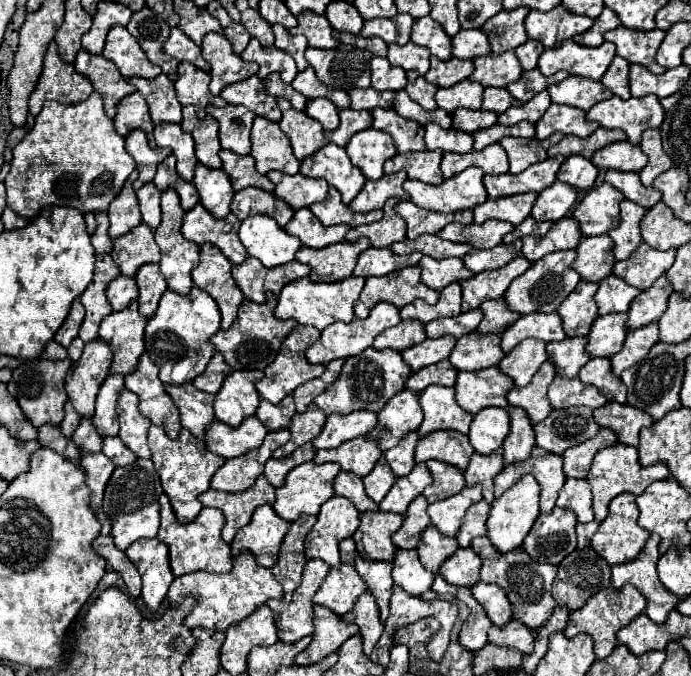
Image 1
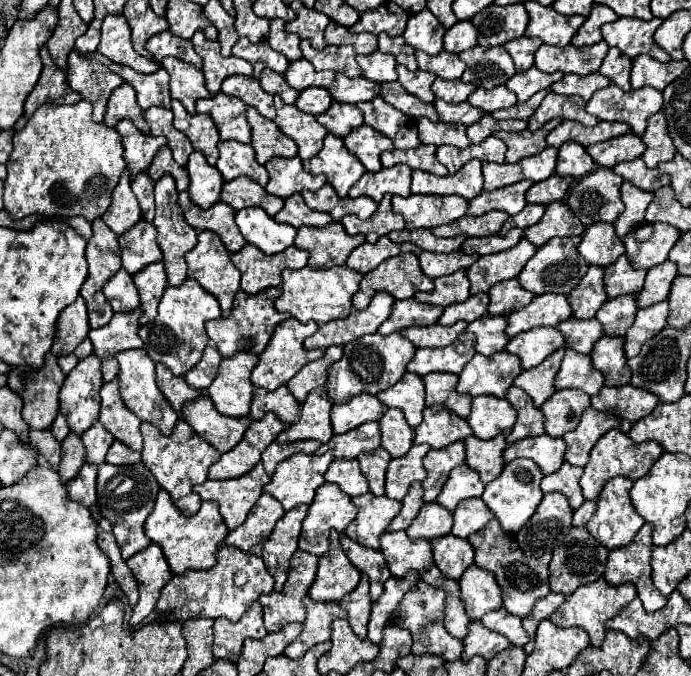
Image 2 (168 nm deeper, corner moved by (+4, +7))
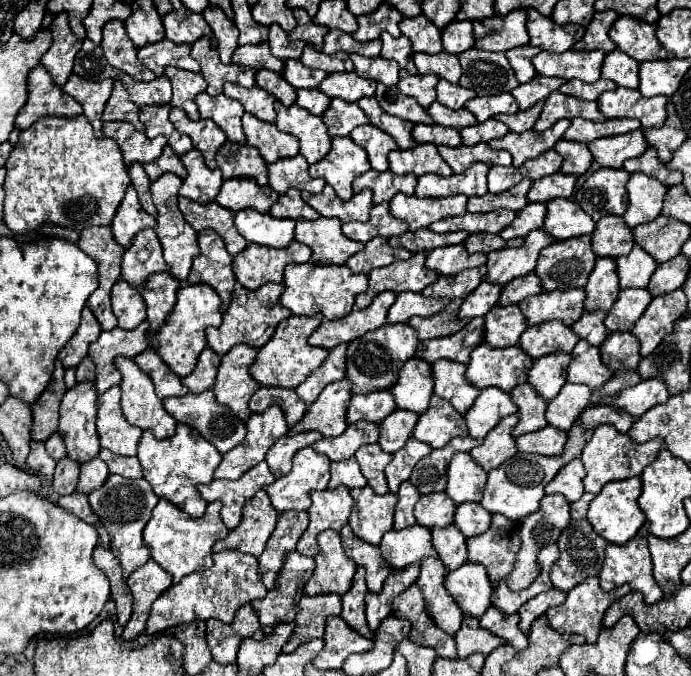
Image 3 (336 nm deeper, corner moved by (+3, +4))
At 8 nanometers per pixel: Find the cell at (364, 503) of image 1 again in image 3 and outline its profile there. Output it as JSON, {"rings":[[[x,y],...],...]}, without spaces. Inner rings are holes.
{"rings":[[[355,458],[341,460],[341,462],[331,462],[329,488],[337,488],[341,484],[347,486],[347,488],[357,488],[357,486],[365,486],[367,484]]]}

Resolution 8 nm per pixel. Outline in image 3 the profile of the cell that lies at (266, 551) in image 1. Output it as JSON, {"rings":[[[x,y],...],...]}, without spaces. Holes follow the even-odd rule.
{"rings":[[[259,490],[243,506],[243,518],[239,526],[229,530],[227,538],[215,544],[215,552],[239,550],[239,552],[253,554],[255,558],[259,558],[275,528],[275,522],[277,522],[277,512],[269,502],[267,492]]]}

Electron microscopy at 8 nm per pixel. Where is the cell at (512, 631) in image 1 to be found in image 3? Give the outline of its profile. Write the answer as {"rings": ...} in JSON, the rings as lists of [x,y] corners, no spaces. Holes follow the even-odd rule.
{"rings":[[[491,606],[485,614],[481,614],[479,620],[481,620],[483,628],[487,628],[491,634],[503,638],[515,650],[527,648],[527,636],[519,630],[519,614],[503,614],[501,610],[495,610]]]}

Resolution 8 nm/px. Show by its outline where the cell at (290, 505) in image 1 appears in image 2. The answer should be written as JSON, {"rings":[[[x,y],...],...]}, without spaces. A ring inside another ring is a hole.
{"rings":[[[330,451],[324,455],[292,455],[278,463],[272,481],[264,487],[264,493],[280,501],[284,511],[302,503],[310,505],[316,489],[324,485],[324,473],[332,461],[334,455]]]}

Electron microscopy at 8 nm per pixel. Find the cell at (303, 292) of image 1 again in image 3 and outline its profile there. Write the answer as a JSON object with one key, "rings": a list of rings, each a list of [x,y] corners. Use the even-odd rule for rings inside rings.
{"rings":[[[289,264],[285,268],[285,292],[281,294],[281,306],[289,308],[297,316],[311,316],[317,310],[323,312],[327,320],[337,320],[343,318],[345,314],[351,312],[355,296],[367,290],[367,274],[353,274],[347,266],[337,266],[337,264]]]}

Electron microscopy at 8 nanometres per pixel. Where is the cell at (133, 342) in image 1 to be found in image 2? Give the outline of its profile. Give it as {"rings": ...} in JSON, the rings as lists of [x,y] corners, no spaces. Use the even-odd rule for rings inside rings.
{"rings":[[[136,307],[132,311],[114,313],[108,325],[90,331],[90,341],[94,345],[94,353],[102,359],[102,377],[104,381],[112,381],[118,375],[116,353],[124,349],[138,349],[142,341],[138,337],[138,319],[142,309]]]}

